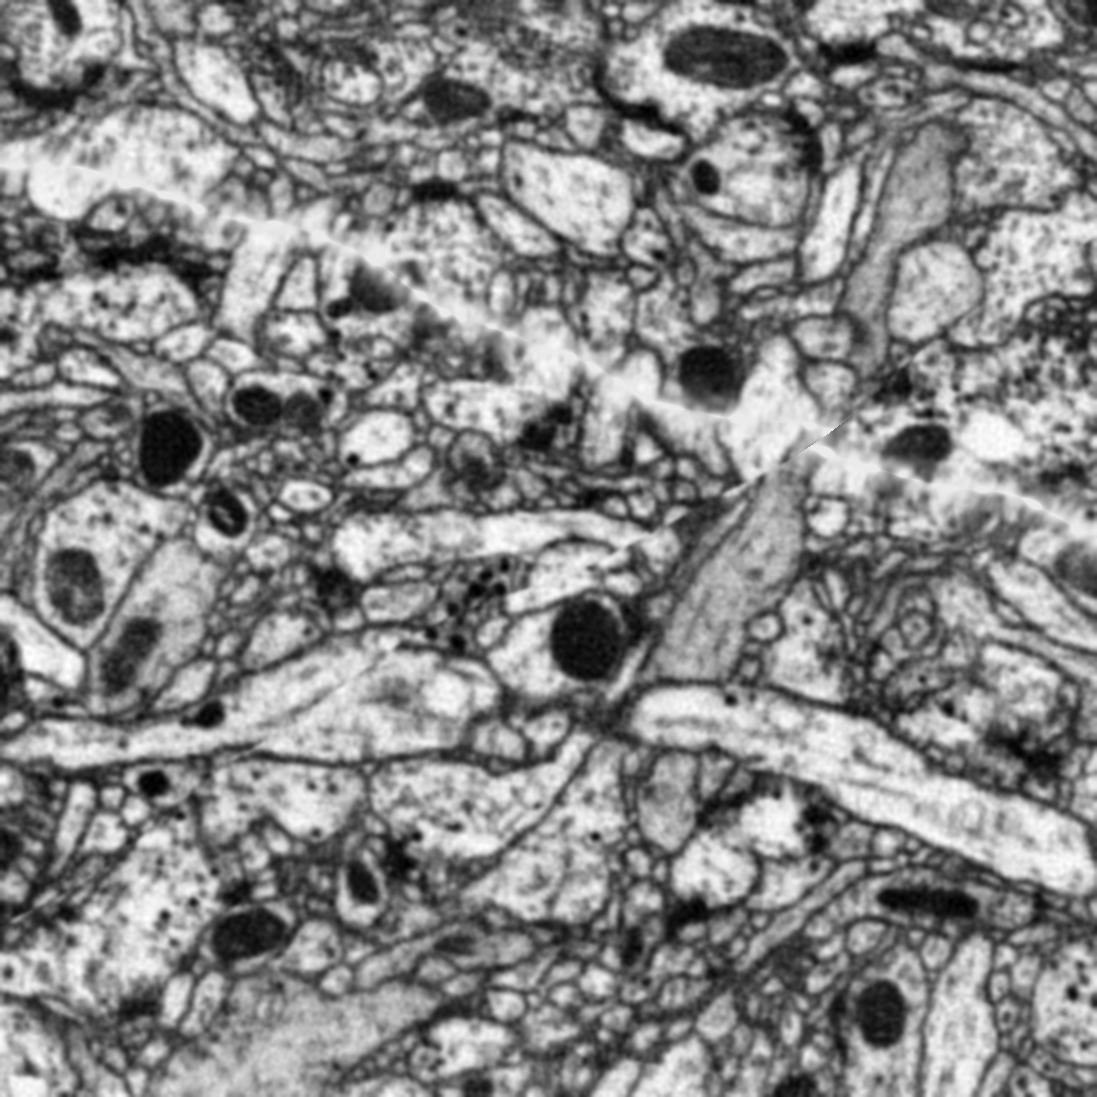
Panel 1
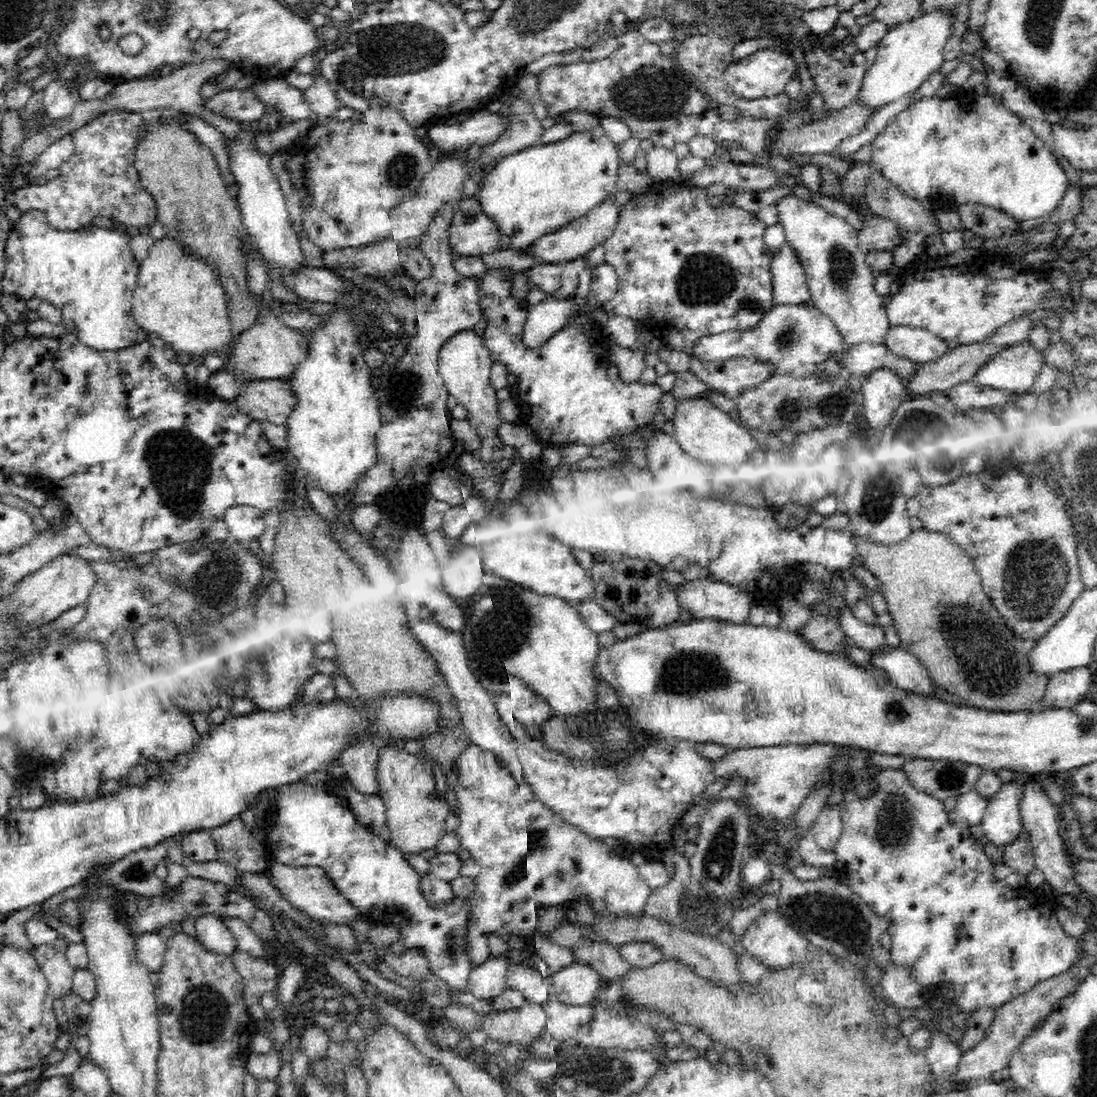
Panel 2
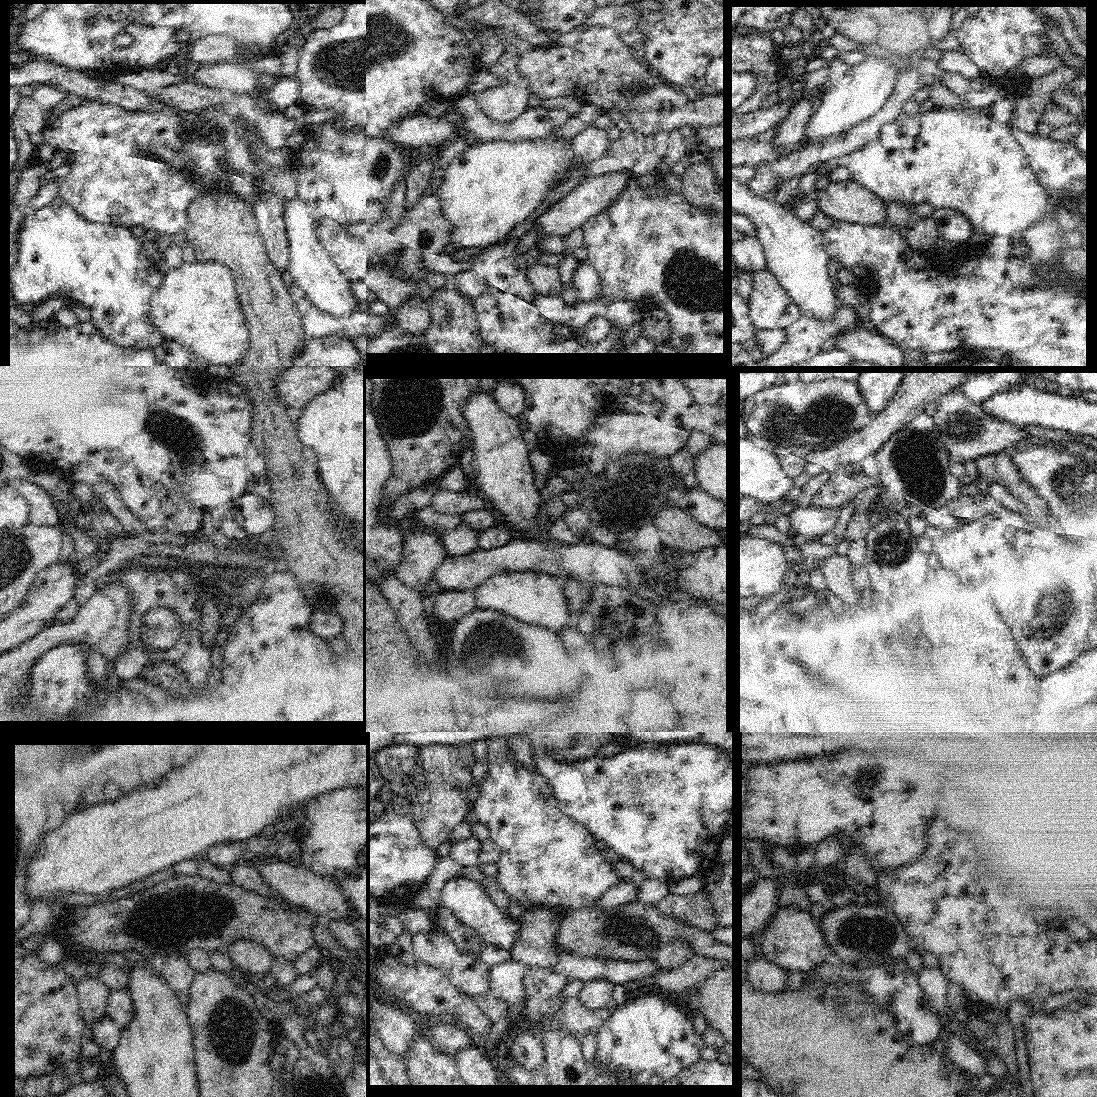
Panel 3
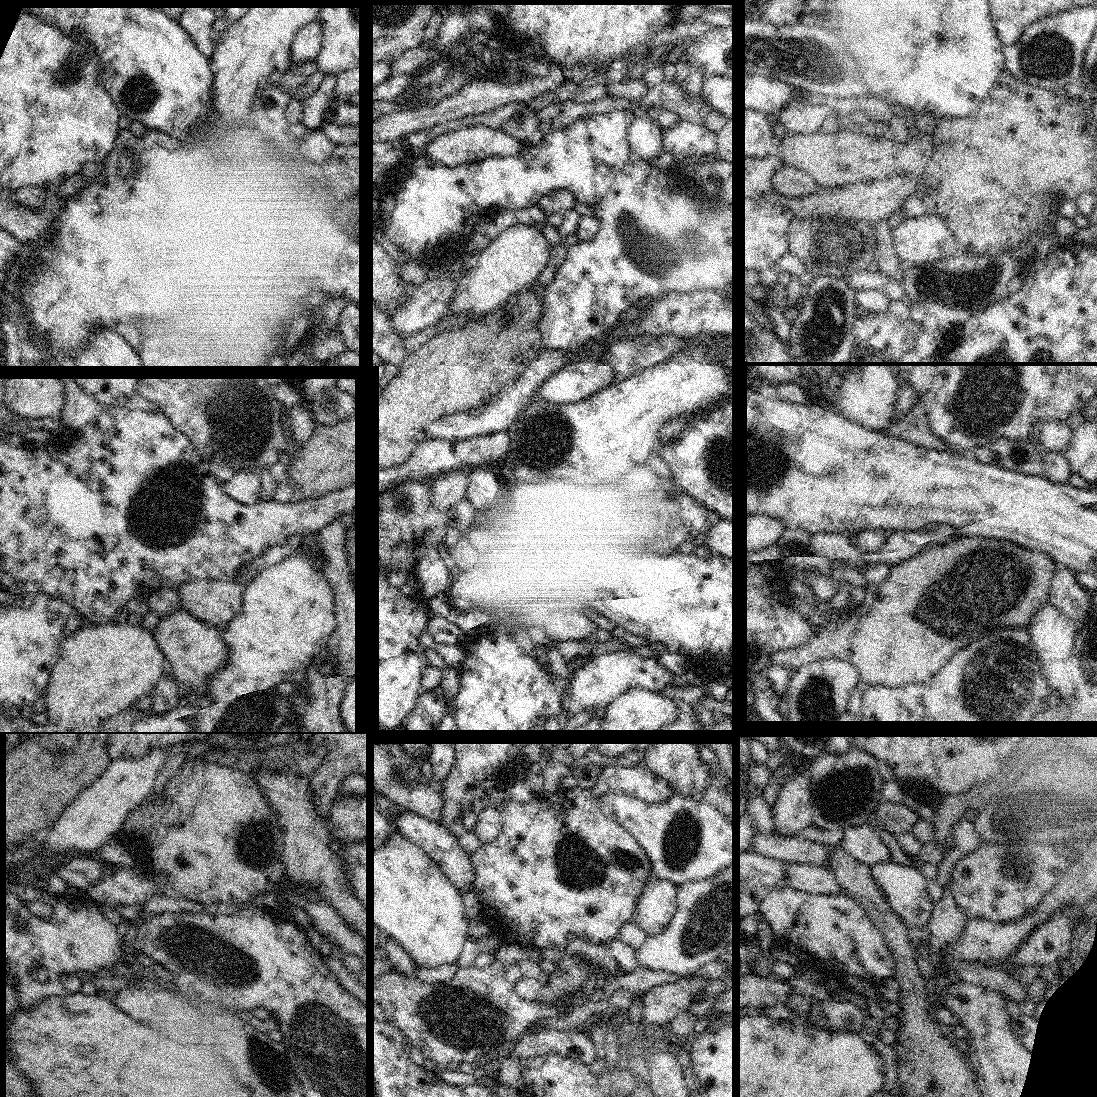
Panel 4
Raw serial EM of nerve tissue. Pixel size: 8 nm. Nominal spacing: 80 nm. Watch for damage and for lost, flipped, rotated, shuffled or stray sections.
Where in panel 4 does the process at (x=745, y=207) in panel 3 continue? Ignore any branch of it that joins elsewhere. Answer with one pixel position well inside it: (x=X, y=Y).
(x=710, y=913)

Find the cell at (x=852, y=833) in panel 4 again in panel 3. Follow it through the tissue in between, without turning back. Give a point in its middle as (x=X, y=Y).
(x=1024, y=406)

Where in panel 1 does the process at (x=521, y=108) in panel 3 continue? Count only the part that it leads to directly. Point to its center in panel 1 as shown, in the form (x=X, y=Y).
(x=585, y=125)

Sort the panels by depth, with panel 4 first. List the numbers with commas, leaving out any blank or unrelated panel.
4, 2, 1, 3

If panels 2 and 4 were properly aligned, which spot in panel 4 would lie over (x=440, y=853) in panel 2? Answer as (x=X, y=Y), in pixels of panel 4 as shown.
(x=556, y=230)

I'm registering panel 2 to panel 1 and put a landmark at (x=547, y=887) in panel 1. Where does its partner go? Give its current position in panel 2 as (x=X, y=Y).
(x=534, y=870)

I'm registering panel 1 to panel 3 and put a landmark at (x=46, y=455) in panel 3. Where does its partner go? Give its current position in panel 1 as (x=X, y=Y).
(x=1052, y=468)

